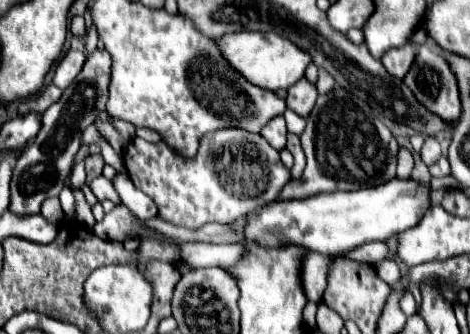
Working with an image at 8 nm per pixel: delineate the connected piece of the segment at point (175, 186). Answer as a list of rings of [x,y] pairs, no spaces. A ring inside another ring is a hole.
[[[239,127],[203,135],[193,159],[173,155],[165,143],[149,143],[133,137],[133,143],[129,141],[123,153],[123,163],[135,187],[155,201],[159,219],[193,231],[211,221],[233,223],[265,203],[275,201],[291,179],[291,171],[281,163],[279,151],[273,151],[261,133],[241,131]]]

